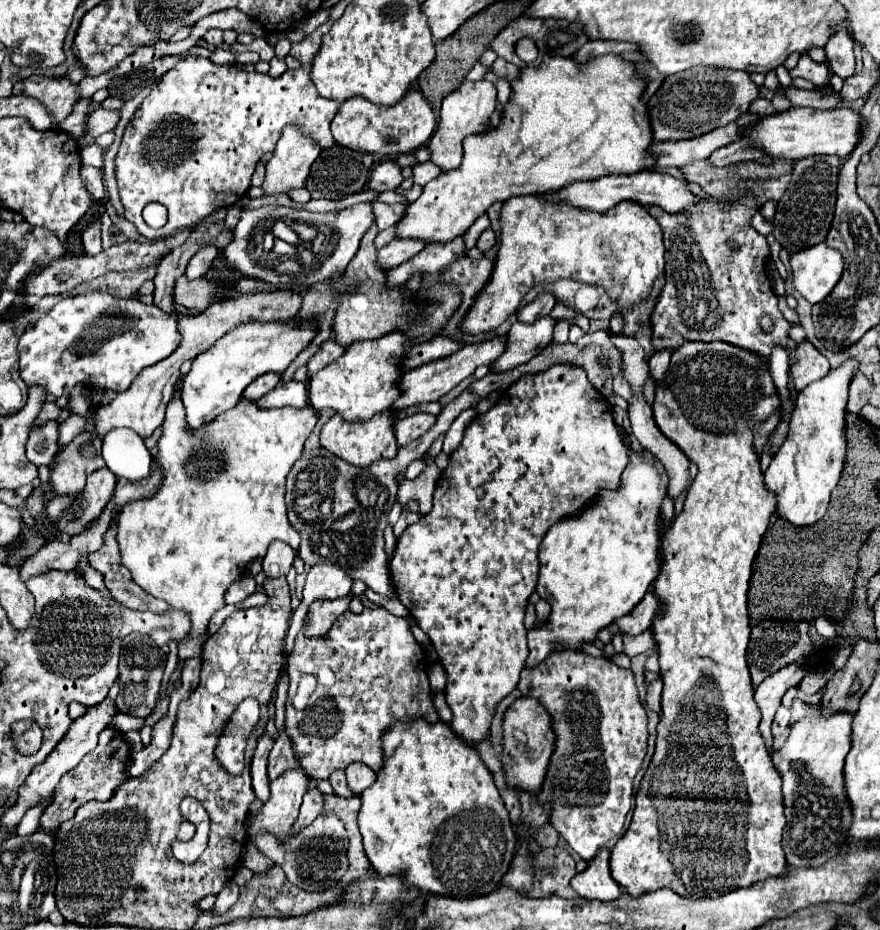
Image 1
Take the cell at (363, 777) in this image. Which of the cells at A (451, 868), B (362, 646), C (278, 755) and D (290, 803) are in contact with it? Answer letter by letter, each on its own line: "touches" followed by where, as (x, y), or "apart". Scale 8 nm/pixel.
A: touches (370, 785)
B: touches (362, 763)
C: apart
D: apart

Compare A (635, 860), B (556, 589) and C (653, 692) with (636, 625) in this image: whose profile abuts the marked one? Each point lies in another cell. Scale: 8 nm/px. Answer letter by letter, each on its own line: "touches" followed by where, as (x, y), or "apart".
A: touches (660, 606)
B: touches (633, 607)
C: apart

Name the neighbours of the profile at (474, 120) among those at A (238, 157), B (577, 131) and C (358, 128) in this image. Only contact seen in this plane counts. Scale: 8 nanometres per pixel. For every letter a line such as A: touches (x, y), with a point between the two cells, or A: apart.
A: apart
B: touches (463, 151)
C: touches (433, 131)

